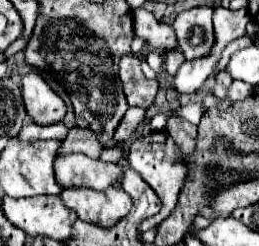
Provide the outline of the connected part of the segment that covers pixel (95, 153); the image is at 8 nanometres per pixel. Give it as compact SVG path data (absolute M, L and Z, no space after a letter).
M72 128L60 148L60 154L68 154L68 152L82 152L90 158L98 158L102 154L102 146L98 146L98 138L94 138L90 130Z

